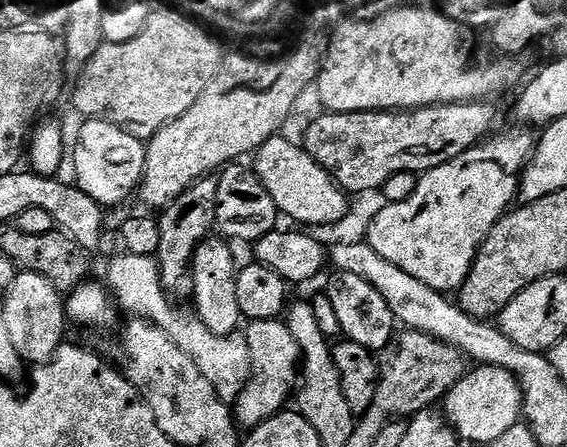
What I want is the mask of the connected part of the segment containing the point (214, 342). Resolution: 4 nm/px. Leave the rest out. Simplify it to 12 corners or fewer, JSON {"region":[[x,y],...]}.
{"region":[[120,253],[105,283],[128,316],[164,331],[234,404],[251,377],[242,334],[171,304],[158,262]]}

